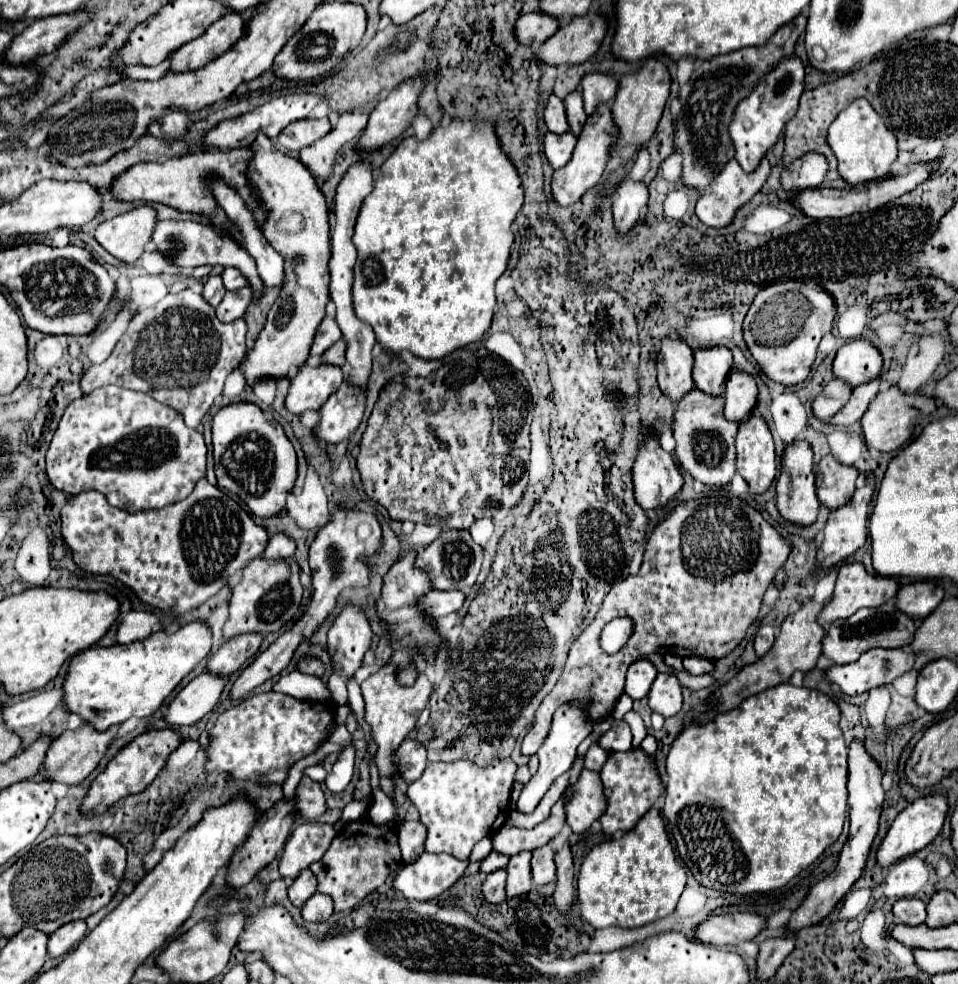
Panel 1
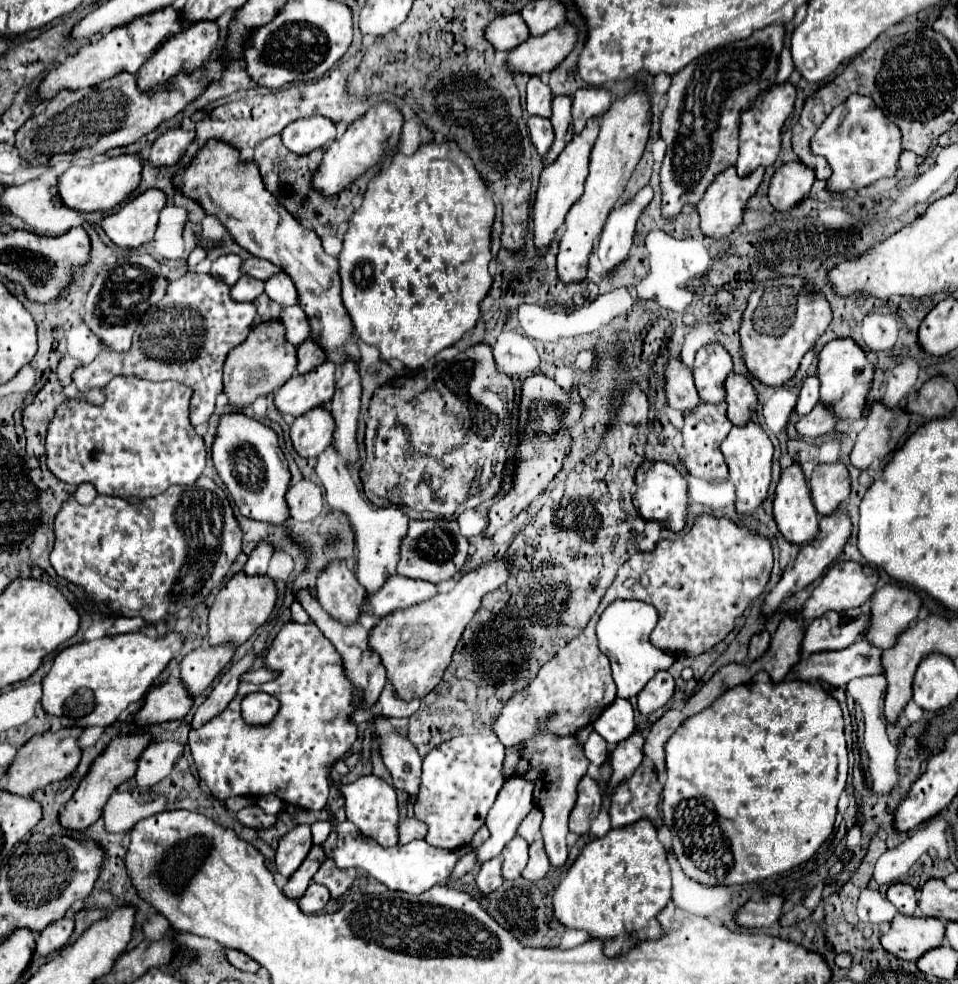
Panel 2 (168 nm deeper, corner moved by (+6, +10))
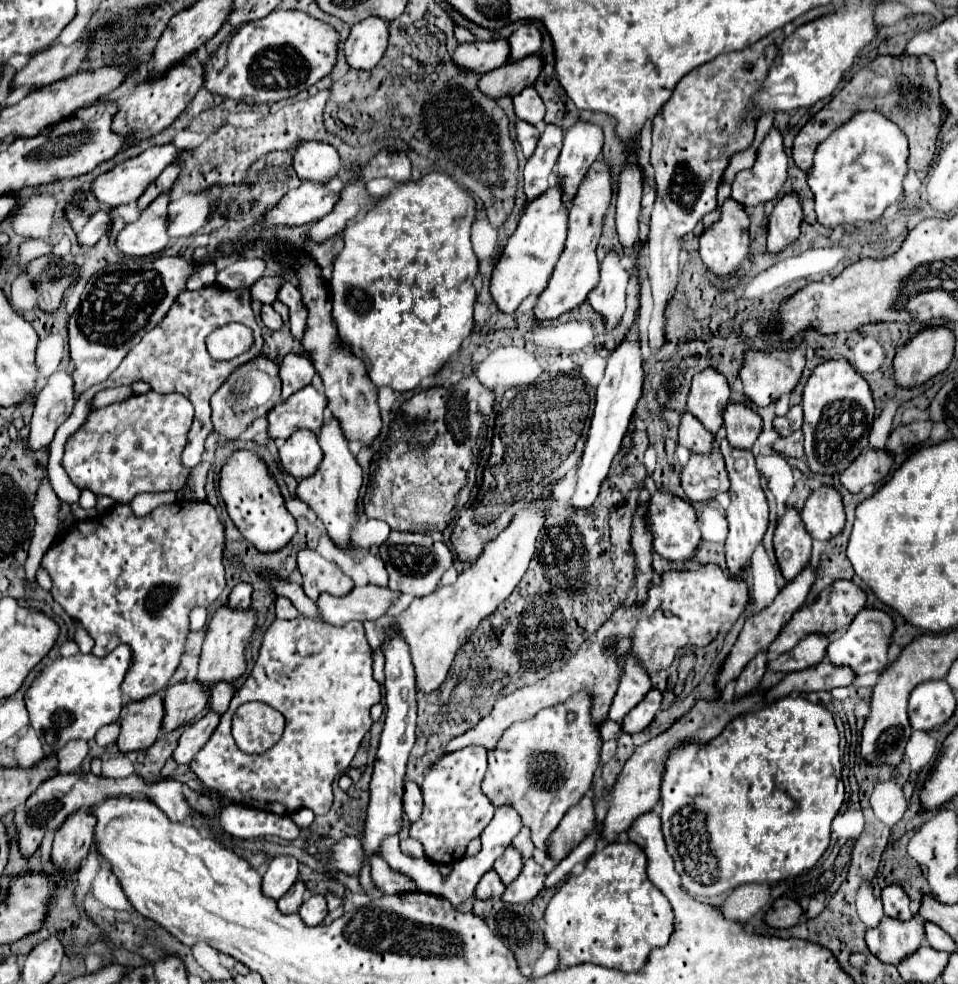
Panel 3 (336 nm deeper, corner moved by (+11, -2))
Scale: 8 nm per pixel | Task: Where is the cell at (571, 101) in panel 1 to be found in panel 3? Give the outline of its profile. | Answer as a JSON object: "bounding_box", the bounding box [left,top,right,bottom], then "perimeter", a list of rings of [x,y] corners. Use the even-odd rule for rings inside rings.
{"bounding_box":[525,125,563,201],"perimeter":[[[545,125],[533,157],[525,165],[525,195],[527,201],[539,197],[549,187],[549,175],[557,165],[557,155],[561,153],[563,129],[559,125]]]}

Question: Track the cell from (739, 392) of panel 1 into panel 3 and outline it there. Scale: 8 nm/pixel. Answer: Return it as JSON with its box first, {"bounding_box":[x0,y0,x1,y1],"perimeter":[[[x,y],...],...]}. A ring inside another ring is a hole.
{"bounding_box":[723,403,761,449],"perimeter":[[[729,403],[723,419],[727,441],[737,449],[751,449],[761,433],[761,417],[745,403]]]}

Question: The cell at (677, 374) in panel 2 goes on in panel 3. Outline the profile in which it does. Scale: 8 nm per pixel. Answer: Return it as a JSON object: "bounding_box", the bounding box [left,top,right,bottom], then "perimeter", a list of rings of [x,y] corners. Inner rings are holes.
{"bounding_box":[679,411,713,453],"perimeter":[[[685,411],[679,423],[679,445],[687,447],[693,453],[709,453],[711,441],[713,441],[713,433],[709,433],[701,425],[701,421],[697,421],[689,411]]]}

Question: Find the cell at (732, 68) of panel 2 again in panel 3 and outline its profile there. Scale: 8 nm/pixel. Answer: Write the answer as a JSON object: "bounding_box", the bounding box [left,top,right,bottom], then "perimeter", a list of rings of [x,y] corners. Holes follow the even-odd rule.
{"bounding_box":[647,37,777,353],"perimeter":[[[763,37],[755,45],[719,55],[711,63],[697,67],[685,75],[671,99],[661,107],[653,119],[653,149],[651,165],[655,169],[655,207],[651,213],[651,231],[647,239],[649,251],[649,281],[653,289],[655,307],[649,323],[649,345],[655,353],[663,341],[663,311],[673,295],[679,277],[681,239],[717,207],[717,187],[729,161],[735,153],[751,147],[755,139],[755,123],[741,123],[749,99],[757,95],[769,67],[777,57],[777,47],[771,37]]]}

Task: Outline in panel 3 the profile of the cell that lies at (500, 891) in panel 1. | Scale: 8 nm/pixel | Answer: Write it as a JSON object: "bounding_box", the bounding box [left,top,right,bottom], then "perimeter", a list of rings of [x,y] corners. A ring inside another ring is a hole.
{"bounding_box":[475,869,505,899],"perimeter":[[[491,869],[487,871],[481,881],[477,883],[477,889],[475,889],[475,897],[477,899],[499,899],[505,891],[505,885],[501,885],[501,879],[499,875]]]}

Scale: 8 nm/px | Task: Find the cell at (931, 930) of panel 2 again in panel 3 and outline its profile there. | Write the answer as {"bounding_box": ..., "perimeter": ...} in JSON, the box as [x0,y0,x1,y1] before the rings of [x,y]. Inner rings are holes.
{"bounding_box":[865,917,925,965],"perimeter":[[[885,917],[875,929],[865,933],[869,951],[889,965],[899,965],[905,957],[913,955],[925,941],[925,927],[917,919],[897,921]]]}

